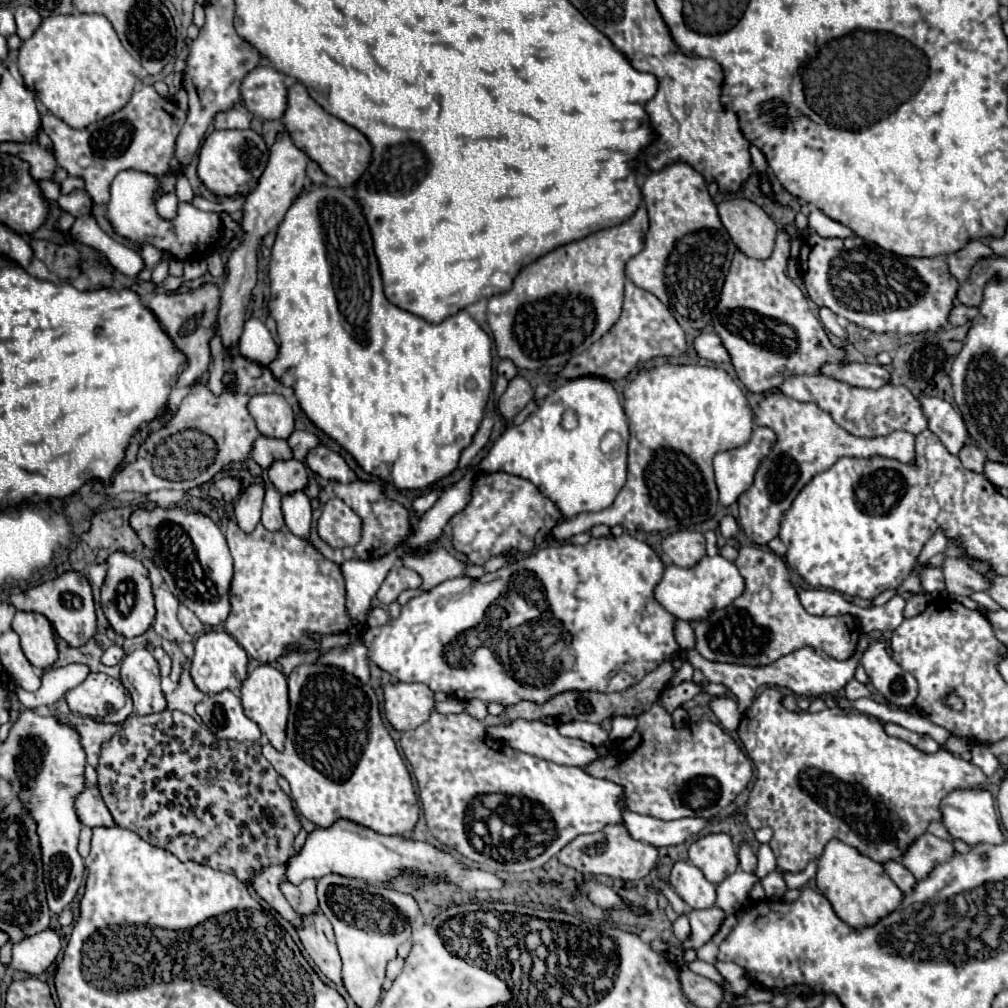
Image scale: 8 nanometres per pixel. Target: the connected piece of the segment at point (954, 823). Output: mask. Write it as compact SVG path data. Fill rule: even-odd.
M988 788L954 790L940 802L940 812L942 812L942 824L946 826L952 838L960 838L970 846L978 842L988 842L988 844L1004 842L1004 834L1000 830L996 808L994 808L994 798Z

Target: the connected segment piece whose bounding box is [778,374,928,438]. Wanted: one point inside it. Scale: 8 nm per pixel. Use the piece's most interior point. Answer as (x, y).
(864, 412)

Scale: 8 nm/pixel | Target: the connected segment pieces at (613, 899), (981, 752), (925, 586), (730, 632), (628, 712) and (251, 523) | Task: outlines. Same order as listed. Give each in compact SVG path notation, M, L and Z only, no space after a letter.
M584 880L582 890L588 894L588 898L594 904L598 904L602 908L610 910L610 908L622 908L624 906L624 902L618 898L618 894L612 888L606 888L606 886L598 884L596 880Z
M974 744L972 748L972 764L976 764L978 768L988 768L986 774L994 774L998 768L998 760L996 756L990 754L986 744Z
M924 568L920 574L922 580L922 590L924 592L938 592L944 590L944 576L940 574L940 568Z
M738 546L734 564L746 582L744 592L728 608L712 610L704 620L690 622L696 634L696 650L706 660L762 666L804 646L822 650L834 660L848 660L854 654L860 640L858 622L848 616L810 616L802 608L788 566L778 554L758 546Z
M664 660L656 670L648 672L638 684L622 690L622 692L612 692L612 694L602 694L602 692L562 692L552 696L550 700L546 700L544 704L536 704L536 702L528 702L522 700L516 704L516 714L514 718L526 718L526 720L542 720L548 724L566 724L572 720L586 720L586 722L602 722L606 718L614 718L614 716L640 716L642 712L650 710L650 706L654 704L654 700L660 696L660 692L664 690L666 682L674 676L674 668L670 664L670 660Z
M250 484L238 498L234 508L234 518L244 532L252 532L260 522L260 510L264 502L266 488L262 484Z

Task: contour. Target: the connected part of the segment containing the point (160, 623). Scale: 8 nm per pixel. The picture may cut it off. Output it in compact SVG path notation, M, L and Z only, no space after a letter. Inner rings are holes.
M154 586L154 598L156 598L156 620L154 620L154 630L164 636L166 640L172 642L192 642L192 636L184 632L184 628L180 626L178 618L176 618L176 610L178 610L178 600L174 598L174 594L164 588L164 586Z

